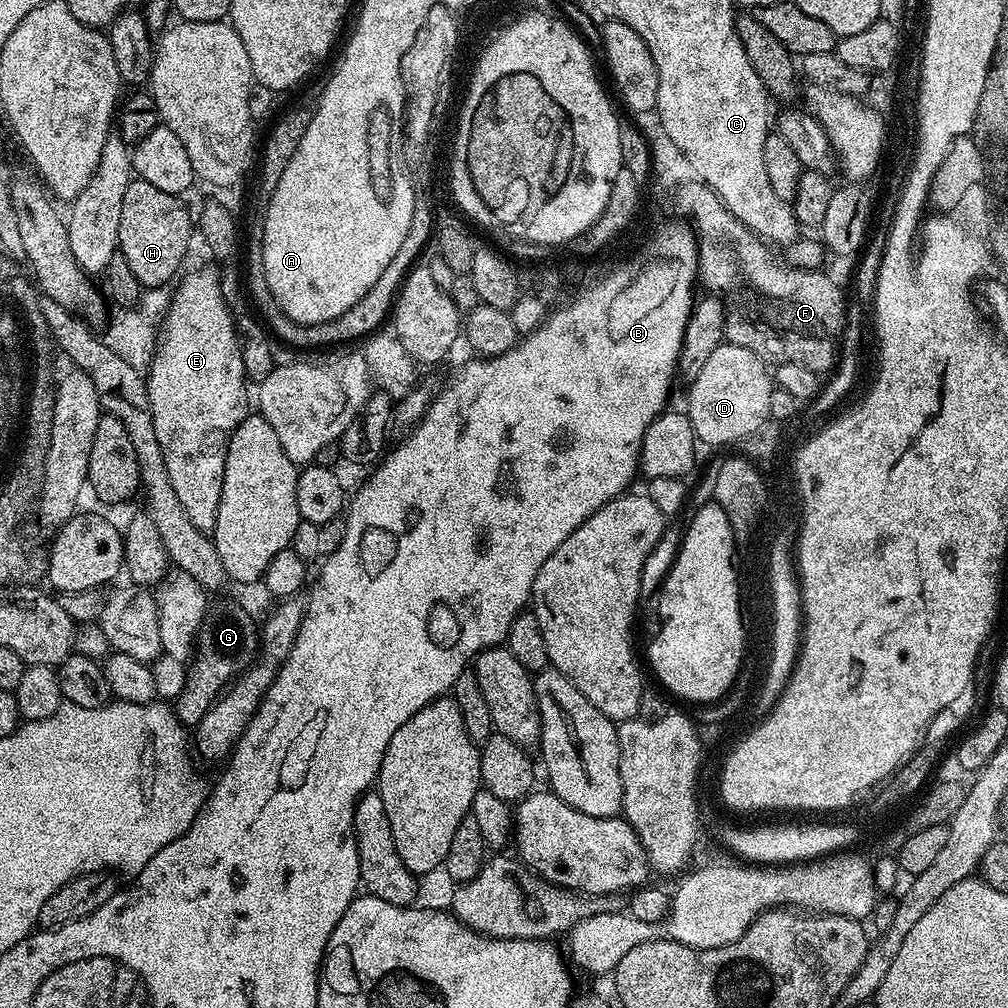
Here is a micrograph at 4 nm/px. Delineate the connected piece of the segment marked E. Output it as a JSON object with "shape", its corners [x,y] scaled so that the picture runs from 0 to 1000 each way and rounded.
{"shape":[[[213,265],[194,266],[176,286],[170,291],[170,298],[167,301],[166,309],[161,314],[161,320],[157,325],[157,336],[154,338],[154,349],[151,351],[150,360],[145,366],[145,378],[147,385],[148,403],[151,405],[151,417],[153,430],[157,435],[161,450],[164,452],[165,466],[168,467],[169,478],[172,480],[173,488],[177,497],[184,504],[188,518],[192,520],[196,527],[208,530],[214,521],[216,514],[216,498],[220,494],[220,474],[224,466],[224,446],[230,434],[230,429],[236,421],[247,412],[246,405],[246,385],[247,378],[243,374],[241,361],[241,347],[239,345],[239,335],[235,332],[234,318],[227,309],[227,304],[221,298],[220,284],[218,283],[218,271]]]}

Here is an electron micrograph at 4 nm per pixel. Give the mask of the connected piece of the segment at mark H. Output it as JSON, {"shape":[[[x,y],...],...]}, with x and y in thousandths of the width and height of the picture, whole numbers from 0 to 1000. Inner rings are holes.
{"shape":[[[133,177],[125,185],[125,192],[121,192],[121,216],[117,219],[115,237],[117,250],[125,256],[133,276],[144,287],[168,281],[167,277],[178,268],[187,250],[190,232],[192,236],[192,214],[181,199],[179,194],[165,192],[165,188],[157,188],[157,185],[149,185],[149,181],[138,177]]]}

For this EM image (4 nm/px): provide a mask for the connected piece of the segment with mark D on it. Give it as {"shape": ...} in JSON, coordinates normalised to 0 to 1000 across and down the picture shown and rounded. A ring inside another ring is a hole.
{"shape":[[[717,340],[704,351],[704,356],[692,367],[692,375],[685,378],[687,385],[683,389],[683,402],[681,408],[685,419],[690,428],[690,436],[695,441],[698,440],[726,440],[738,438],[742,432],[755,423],[758,417],[763,416],[764,391],[768,384],[764,365],[753,353],[749,353],[742,345],[731,341]]]}

